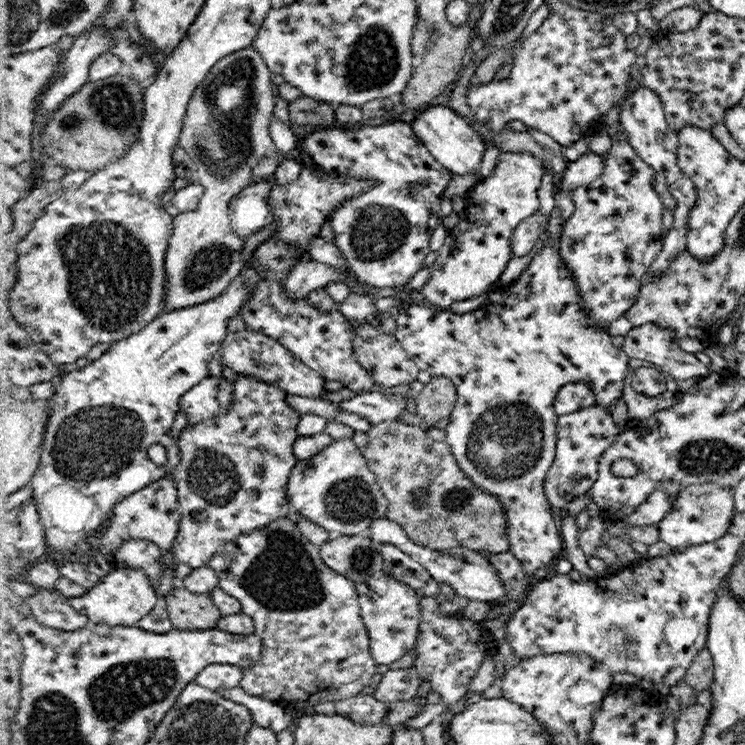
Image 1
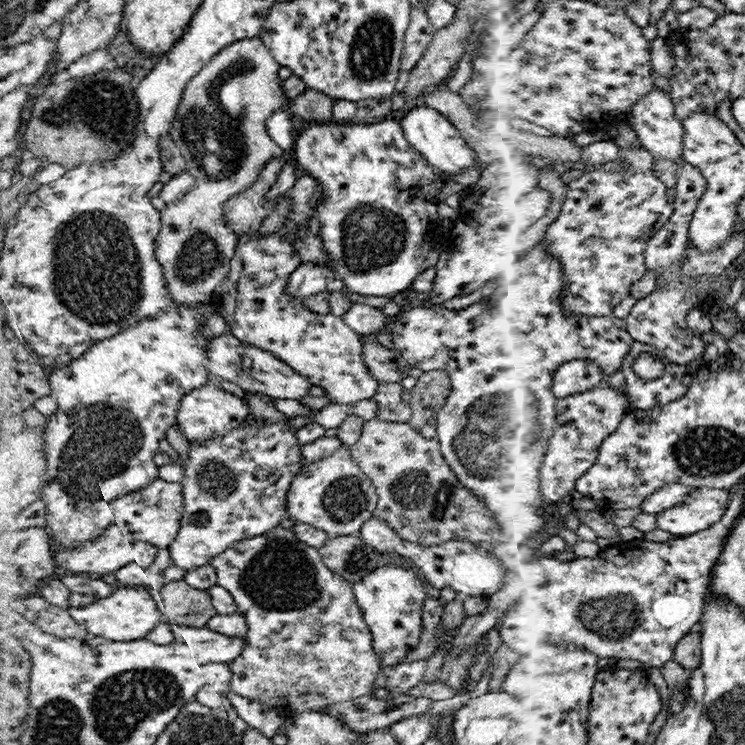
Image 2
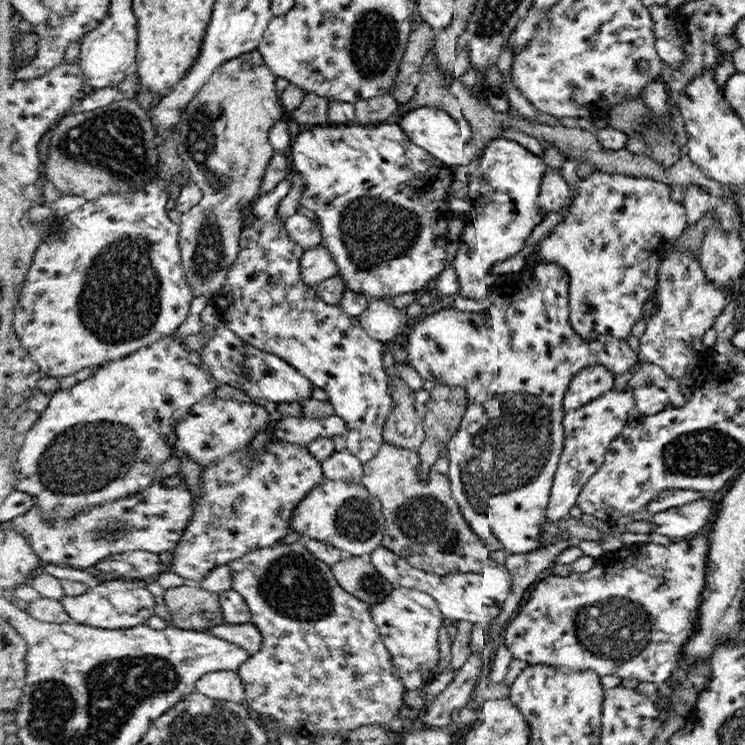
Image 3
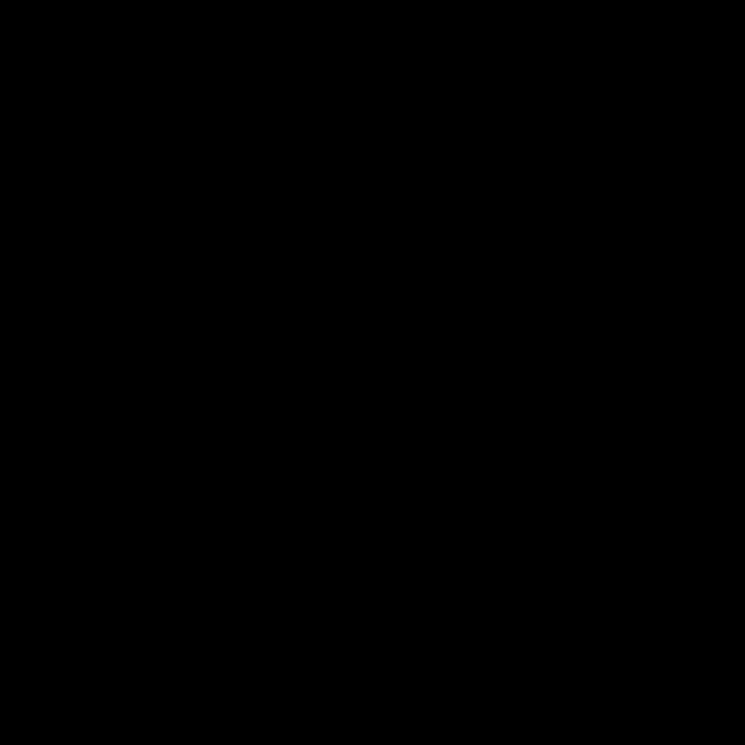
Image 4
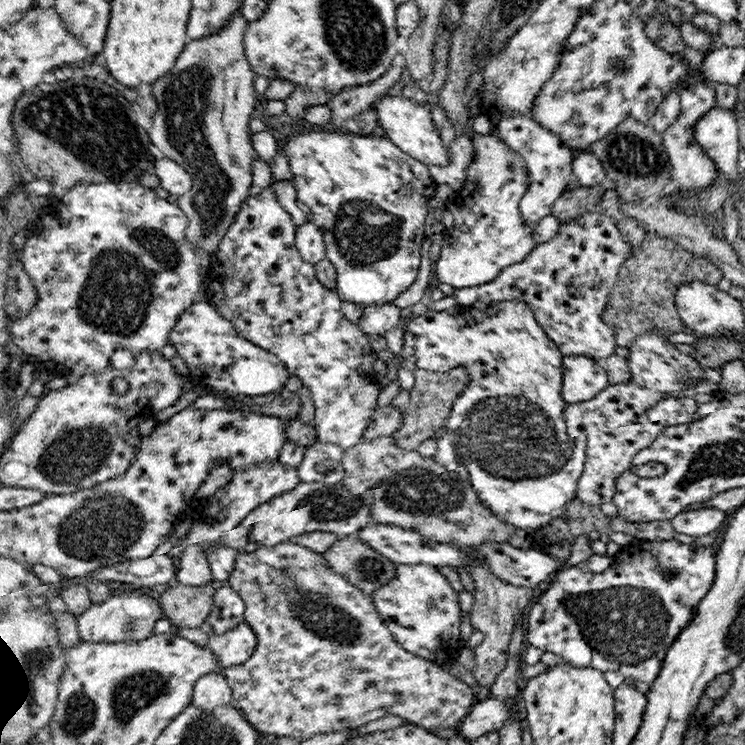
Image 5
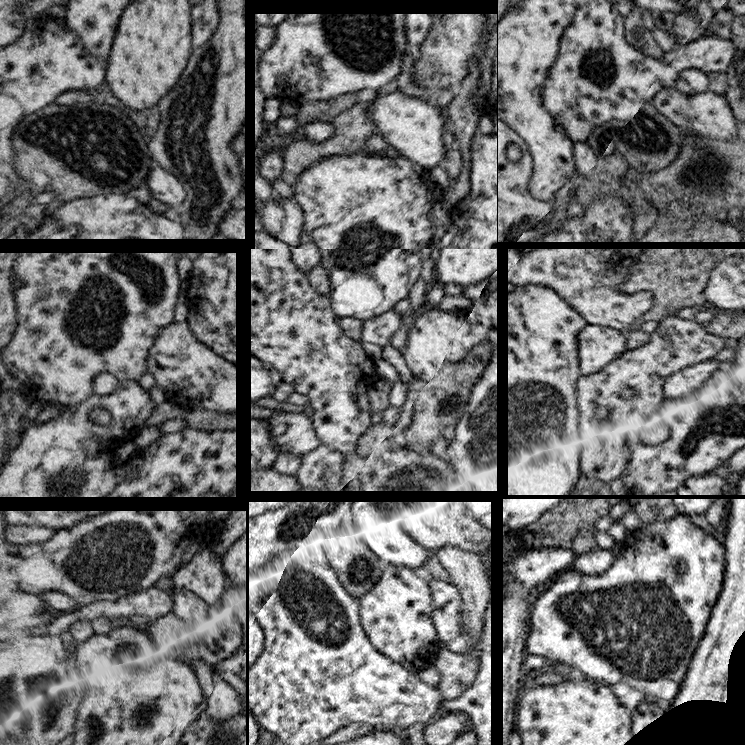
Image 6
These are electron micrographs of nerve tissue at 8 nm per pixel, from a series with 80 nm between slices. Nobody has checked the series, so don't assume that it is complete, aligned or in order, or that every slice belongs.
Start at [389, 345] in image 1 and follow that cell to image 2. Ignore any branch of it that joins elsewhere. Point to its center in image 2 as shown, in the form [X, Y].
[385, 364]

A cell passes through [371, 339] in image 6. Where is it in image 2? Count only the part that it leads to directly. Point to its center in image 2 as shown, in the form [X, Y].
[368, 321]

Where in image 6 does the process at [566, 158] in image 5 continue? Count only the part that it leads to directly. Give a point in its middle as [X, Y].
[521, 50]

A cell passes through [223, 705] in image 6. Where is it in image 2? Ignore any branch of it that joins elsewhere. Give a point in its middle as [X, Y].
[218, 678]

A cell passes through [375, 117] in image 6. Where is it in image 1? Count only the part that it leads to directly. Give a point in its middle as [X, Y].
[454, 143]

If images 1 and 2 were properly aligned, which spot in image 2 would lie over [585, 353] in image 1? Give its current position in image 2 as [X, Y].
[582, 333]

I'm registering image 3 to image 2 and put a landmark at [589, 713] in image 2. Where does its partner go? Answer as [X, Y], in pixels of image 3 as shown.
[596, 729]

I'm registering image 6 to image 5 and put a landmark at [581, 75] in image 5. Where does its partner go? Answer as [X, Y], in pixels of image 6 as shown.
[570, 69]

